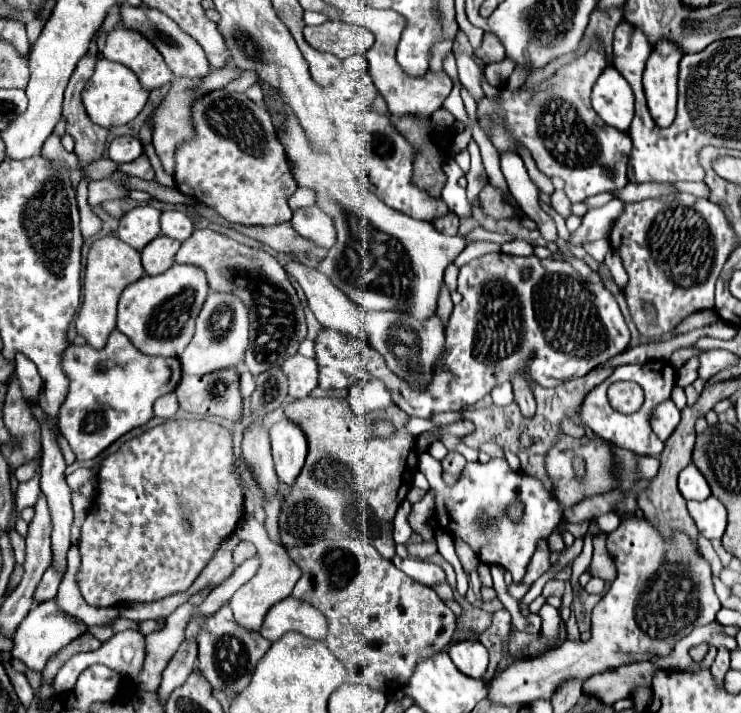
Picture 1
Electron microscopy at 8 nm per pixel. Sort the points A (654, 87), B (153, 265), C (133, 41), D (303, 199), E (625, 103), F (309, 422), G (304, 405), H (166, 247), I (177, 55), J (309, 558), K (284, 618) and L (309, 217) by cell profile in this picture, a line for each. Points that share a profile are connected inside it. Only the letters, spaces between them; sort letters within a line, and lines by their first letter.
A
B H
C
D
E
F G
I
J
K
L

